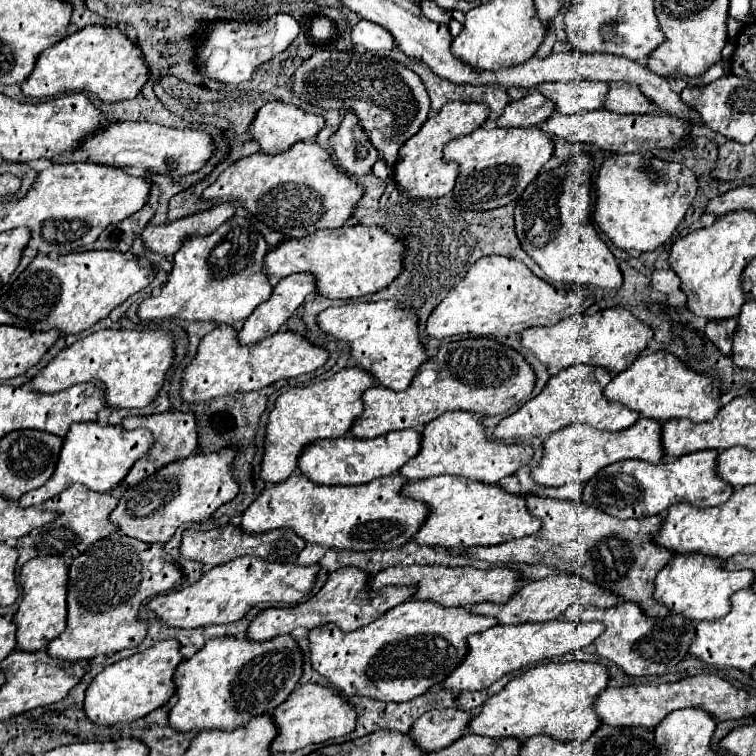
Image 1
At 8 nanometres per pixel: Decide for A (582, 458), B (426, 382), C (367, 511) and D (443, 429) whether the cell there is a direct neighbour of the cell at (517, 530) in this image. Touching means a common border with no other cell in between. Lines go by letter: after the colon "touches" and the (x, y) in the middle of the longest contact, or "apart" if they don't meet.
A: apart
B: apart
C: touches (416, 501)
D: touches (453, 475)

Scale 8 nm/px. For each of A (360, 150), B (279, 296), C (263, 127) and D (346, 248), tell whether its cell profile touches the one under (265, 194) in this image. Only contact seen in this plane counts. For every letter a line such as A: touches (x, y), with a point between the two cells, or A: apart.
A: touches (340, 168)
B: apart
C: touches (286, 149)
D: touches (316, 231)

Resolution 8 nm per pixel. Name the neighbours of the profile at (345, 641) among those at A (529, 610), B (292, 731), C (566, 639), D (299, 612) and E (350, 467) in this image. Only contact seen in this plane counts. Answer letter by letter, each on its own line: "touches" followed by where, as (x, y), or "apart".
A: touches (481, 615)
B: touches (337, 691)
C: touches (465, 651)
D: touches (359, 627)
E: apart

